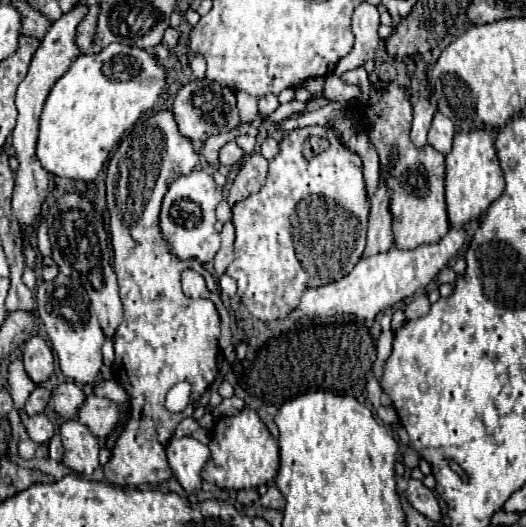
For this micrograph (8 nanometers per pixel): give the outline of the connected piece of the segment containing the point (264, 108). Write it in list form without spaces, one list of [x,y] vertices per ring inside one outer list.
[[[274,94],[264,96],[264,98],[260,98],[258,102],[260,102],[260,114],[262,114],[262,116],[270,116],[270,114],[280,106],[280,102],[278,102],[278,98],[276,98]]]

